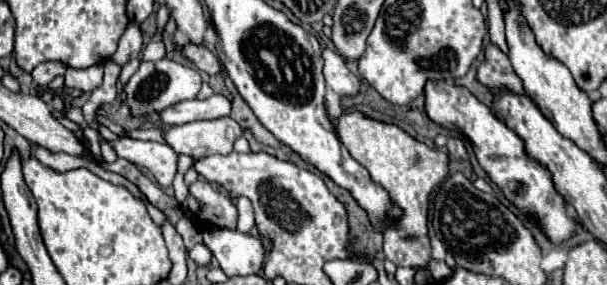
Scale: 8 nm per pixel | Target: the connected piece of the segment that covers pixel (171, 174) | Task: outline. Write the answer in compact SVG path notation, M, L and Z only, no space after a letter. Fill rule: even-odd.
M119 138L111 142L119 158L133 162L135 166L147 168L159 182L159 186L171 186L177 174L179 154L161 142L143 142L133 138Z

